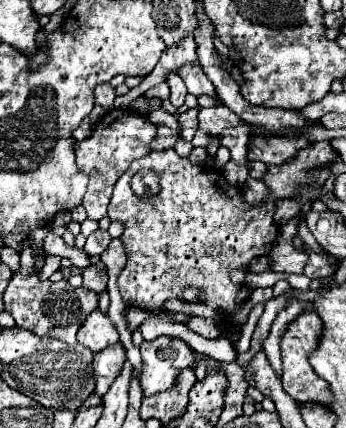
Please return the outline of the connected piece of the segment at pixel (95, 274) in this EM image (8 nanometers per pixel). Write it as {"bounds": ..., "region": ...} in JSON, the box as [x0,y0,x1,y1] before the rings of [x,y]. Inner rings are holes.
{"bounds":[82,261,108,293],"region":[[[100,261],[96,265],[90,265],[82,271],[82,287],[86,291],[92,291],[92,293],[100,293],[106,289],[106,283],[108,283],[108,273],[106,273],[106,265]]]}

